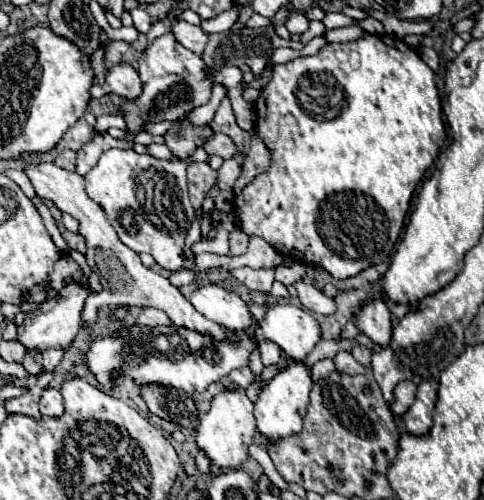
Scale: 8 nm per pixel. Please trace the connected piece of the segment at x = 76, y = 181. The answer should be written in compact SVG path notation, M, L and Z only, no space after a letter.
M40 163L40 165L30 165L26 167L26 175L32 181L36 195L40 199L48 199L52 201L62 213L72 215L78 221L78 233L84 237L86 241L86 259L90 259L90 263L94 265L96 273L100 275L100 285L102 291L100 293L92 293L88 295L86 303L84 303L84 315L82 315L82 327L92 327L98 319L98 311L106 305L136 305L136 307L156 307L168 313L168 317L172 319L174 325L178 327L186 327L190 331L198 331L202 335L208 335L212 341L230 341L230 343L238 343L238 335L232 331L226 331L224 327L220 327L218 323L212 323L210 319L204 319L204 315L200 315L192 303L188 303L188 299L168 283L166 277L154 273L152 269L144 267L140 261L140 255L136 251L132 251L130 247L126 247L124 243L120 243L114 227L108 223L104 211L88 197L86 189L84 189L84 177L72 171L66 171L54 163Z

